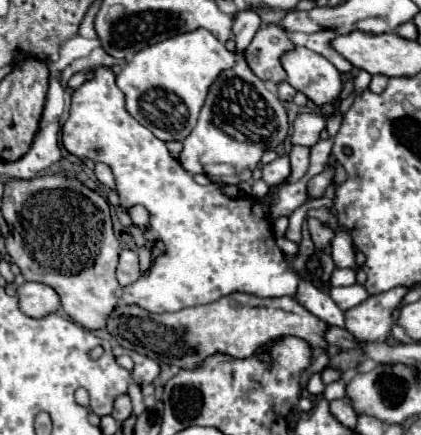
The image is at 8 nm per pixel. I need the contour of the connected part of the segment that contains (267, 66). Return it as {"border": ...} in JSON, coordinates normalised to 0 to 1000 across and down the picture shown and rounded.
{"border":[[[639,57],[610,71],[596,103],[582,113],[582,136],[615,182],[663,195],[682,182],[663,136],[686,113],[696,113],[696,99],[682,90],[682,76],[663,57]]]}

